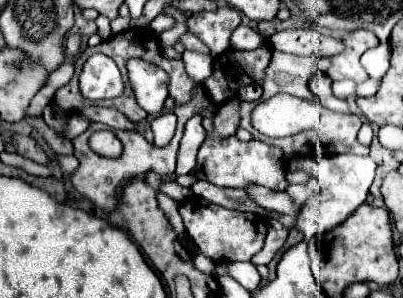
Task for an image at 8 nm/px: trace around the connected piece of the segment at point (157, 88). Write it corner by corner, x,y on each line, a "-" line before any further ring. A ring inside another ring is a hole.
130,58
126,62
126,70
134,70
134,74
128,74
128,82
134,90
138,106
142,106
142,110
148,112
148,116
160,114
168,96
166,72
142,58

